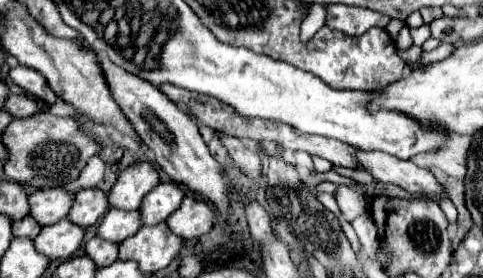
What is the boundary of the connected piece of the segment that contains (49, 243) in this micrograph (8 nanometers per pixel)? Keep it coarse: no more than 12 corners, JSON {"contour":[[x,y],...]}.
{"contour":[[68,218],[44,226],[34,246],[48,258],[70,258],[84,228]]}

